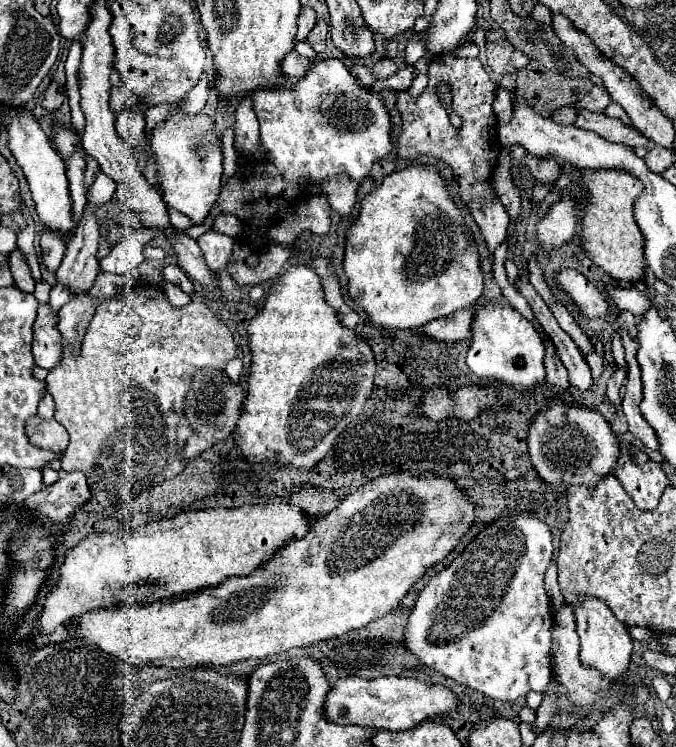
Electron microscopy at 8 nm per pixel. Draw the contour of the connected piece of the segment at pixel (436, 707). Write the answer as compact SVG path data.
M383 676L375 680L363 678L341 678L329 690L325 700L325 716L337 724L357 724L357 726L373 726L381 730L409 730L425 720L433 720L435 716L447 716L457 710L459 702L455 702L455 692L445 688L443 684L425 684L417 678L399 678L399 676Z

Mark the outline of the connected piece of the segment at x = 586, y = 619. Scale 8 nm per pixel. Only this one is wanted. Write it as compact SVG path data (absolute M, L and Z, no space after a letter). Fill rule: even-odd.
M587 598L583 600L575 610L577 618L577 634L581 638L581 664L587 668L595 668L603 676L611 678L615 684L627 686L627 676L629 676L629 660L633 652L633 638L629 636L629 630L625 624L615 620L613 612L605 606L603 600L597 598Z

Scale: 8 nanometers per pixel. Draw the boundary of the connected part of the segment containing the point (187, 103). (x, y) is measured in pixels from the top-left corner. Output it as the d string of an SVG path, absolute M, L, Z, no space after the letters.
M203 72L201 80L195 84L195 88L189 90L189 96L183 100L183 102L177 102L175 106L189 112L189 114L195 114L195 112L201 112L203 106L207 104L207 96L209 96L209 90L211 90L211 80L209 80L209 74Z

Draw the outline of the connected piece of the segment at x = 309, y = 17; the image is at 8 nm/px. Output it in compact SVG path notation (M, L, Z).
M301 6L301 12L299 12L299 18L297 18L297 40L305 40L307 34L313 30L315 26L315 10L309 8L309 6Z

